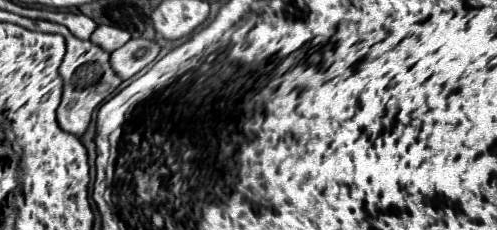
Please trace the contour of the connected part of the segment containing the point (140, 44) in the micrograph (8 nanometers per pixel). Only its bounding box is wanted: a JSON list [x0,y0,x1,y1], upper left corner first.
[111,39,159,79]

